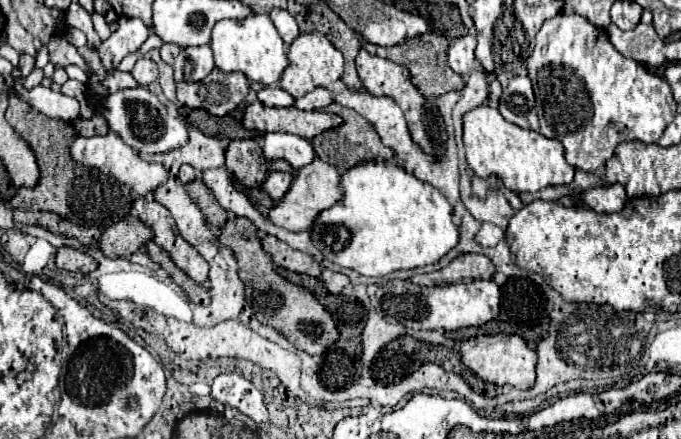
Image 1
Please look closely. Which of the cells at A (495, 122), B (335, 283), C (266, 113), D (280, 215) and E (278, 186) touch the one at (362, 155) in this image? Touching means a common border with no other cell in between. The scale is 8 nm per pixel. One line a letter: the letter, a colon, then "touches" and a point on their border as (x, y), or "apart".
A: apart
B: apart
C: touches (332, 127)
D: touches (329, 163)
E: apart

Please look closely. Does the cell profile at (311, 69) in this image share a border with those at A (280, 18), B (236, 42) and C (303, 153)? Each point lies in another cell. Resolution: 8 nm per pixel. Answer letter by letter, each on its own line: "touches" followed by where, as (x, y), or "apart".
A: touches (293, 40)
B: touches (285, 68)
C: apart

